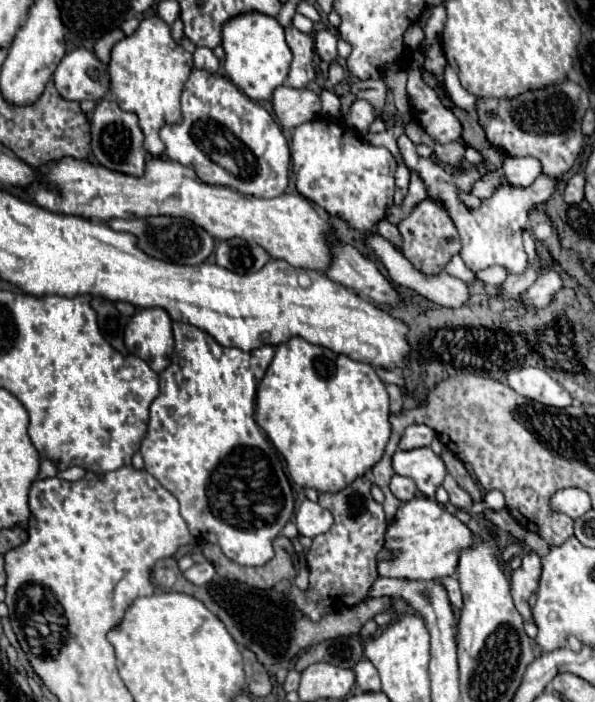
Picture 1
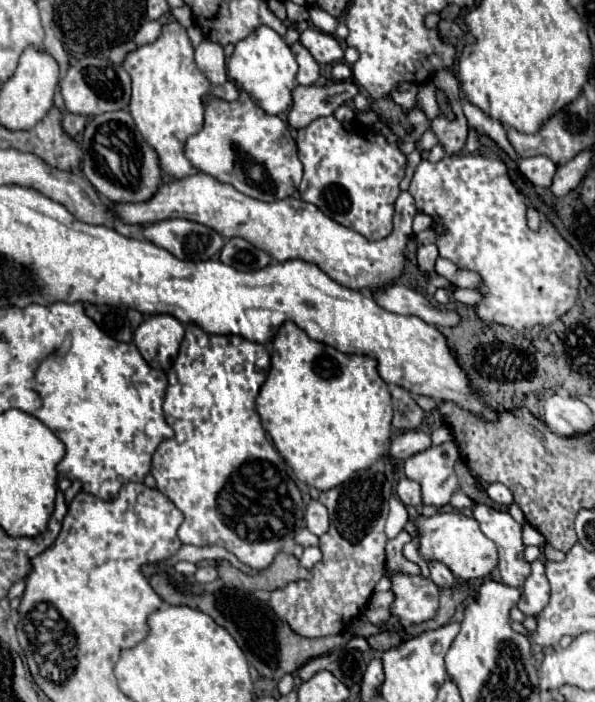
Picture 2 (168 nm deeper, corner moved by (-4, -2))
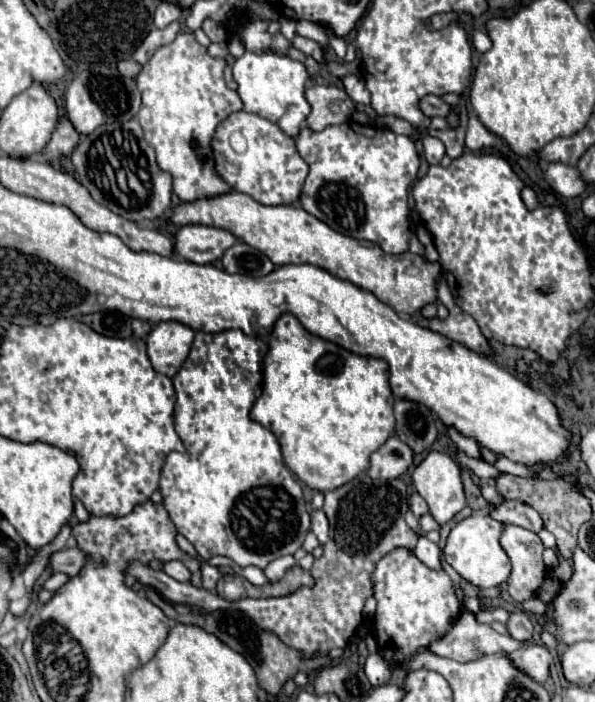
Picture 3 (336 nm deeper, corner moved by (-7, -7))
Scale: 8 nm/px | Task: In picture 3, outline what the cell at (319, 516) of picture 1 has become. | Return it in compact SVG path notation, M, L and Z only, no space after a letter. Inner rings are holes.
M312 511L312 533L318 537L318 541L324 545L328 541L328 519L326 513L320 511Z

